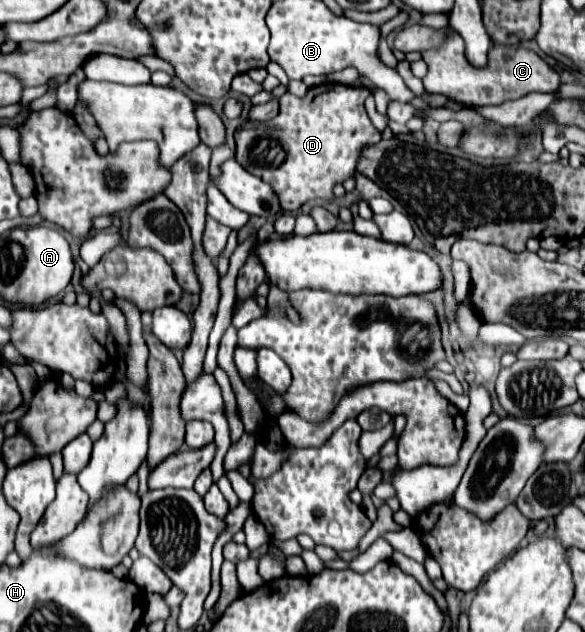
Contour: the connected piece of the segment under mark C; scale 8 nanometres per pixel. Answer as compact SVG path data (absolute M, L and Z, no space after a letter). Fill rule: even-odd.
M451 32L441 46L421 52L427 62L427 74L423 86L431 94L443 94L455 102L471 106L503 104L505 100L517 100L529 92L555 92L559 88L559 74L533 50L521 46L493 46L489 50L489 66L473 68L465 60L465 44L457 32Z

